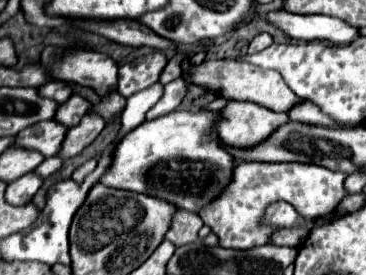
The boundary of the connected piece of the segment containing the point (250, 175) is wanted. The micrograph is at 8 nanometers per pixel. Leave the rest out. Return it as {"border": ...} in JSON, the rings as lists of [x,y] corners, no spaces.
{"border":[[[239,162],[227,190],[223,190],[223,194],[215,202],[205,206],[199,216],[213,230],[213,234],[219,236],[219,246],[249,250],[253,246],[267,244],[271,232],[275,232],[273,228],[261,226],[261,214],[265,206],[275,200],[287,200],[305,218],[319,218],[323,214],[333,212],[341,198],[347,196],[343,180],[343,172],[333,172],[323,166],[313,168],[313,164]]]}

